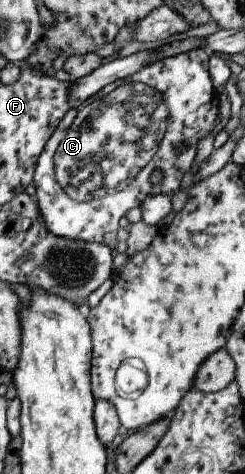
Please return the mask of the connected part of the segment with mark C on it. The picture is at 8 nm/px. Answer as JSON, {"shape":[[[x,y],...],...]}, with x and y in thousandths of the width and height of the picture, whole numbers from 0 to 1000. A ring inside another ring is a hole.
{"shape":[[[792,103],[747,110],[743,114],[718,114],[718,118],[698,118],[694,122],[637,127],[637,131],[620,131],[620,135],[563,143],[563,148],[555,148],[547,156],[531,156],[531,160],[457,169],[449,177],[420,181],[392,198],[359,205],[339,217],[298,222],[286,238],[261,241],[261,245],[245,249],[229,262],[229,270],[220,270],[220,278],[212,278],[212,287],[180,302],[171,321],[155,327],[127,386],[143,397],[139,418],[151,424],[155,443],[200,489],[220,494],[220,498],[278,506],[424,515],[424,519],[441,519],[465,532],[478,513],[473,485],[482,485],[482,468],[490,468],[490,460],[498,460],[531,439],[555,439],[555,435],[571,437],[580,422],[588,422],[596,414],[661,409],[694,416],[710,405],[731,401],[735,384],[743,384],[751,367],[780,357],[792,333],[800,333],[800,304],[808,304],[808,295],[824,295],[833,287],[849,287],[849,283],[865,278],[873,253],[882,253],[882,241],[890,241],[894,196],[873,190],[849,156],[849,122],[849,112],[829,103]],[[629,359],[653,359],[653,367],[661,367],[661,380],[653,380],[637,392],[612,388],[612,367],[620,367]]]}

